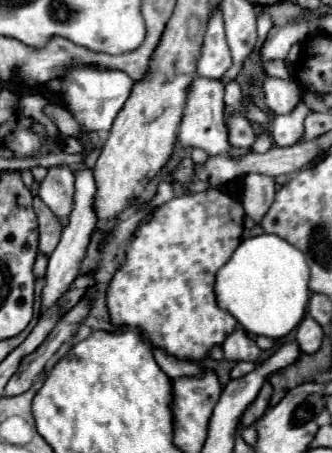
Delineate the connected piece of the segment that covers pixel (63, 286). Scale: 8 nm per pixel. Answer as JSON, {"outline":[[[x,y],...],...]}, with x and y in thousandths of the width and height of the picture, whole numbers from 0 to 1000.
{"outline":[[[238,364],[232,386],[226,386],[226,457],[220,457],[220,470],[208,479],[208,497],[190,506],[178,541],[166,545],[160,563],[148,567],[136,634],[123,642],[123,695],[136,695],[148,682],[160,682],[172,673],[172,664],[196,651],[196,642],[214,634],[214,625],[232,611],[232,594],[244,585],[244,572],[256,567],[274,514],[286,510],[286,497],[292,497],[292,479],[280,470],[280,430],[286,430],[280,382],[256,364]]]}

